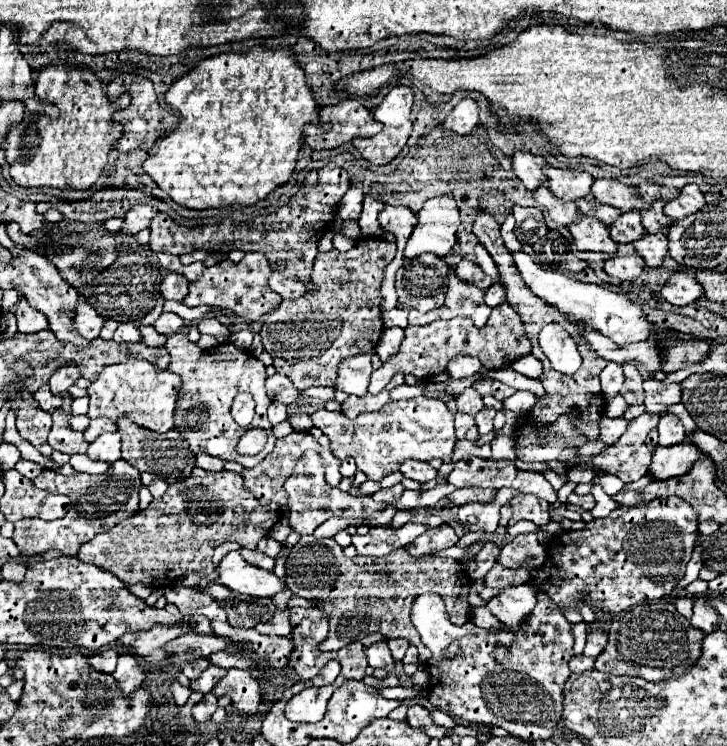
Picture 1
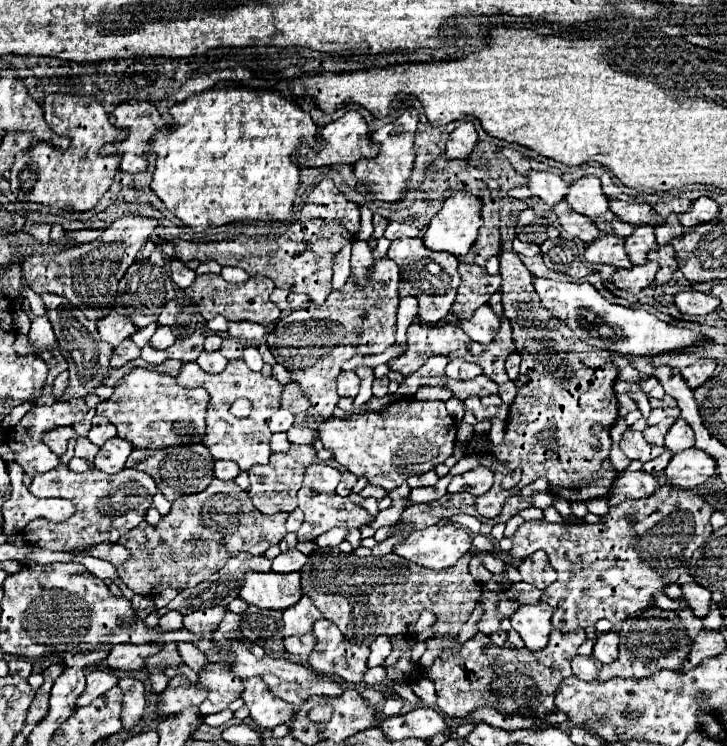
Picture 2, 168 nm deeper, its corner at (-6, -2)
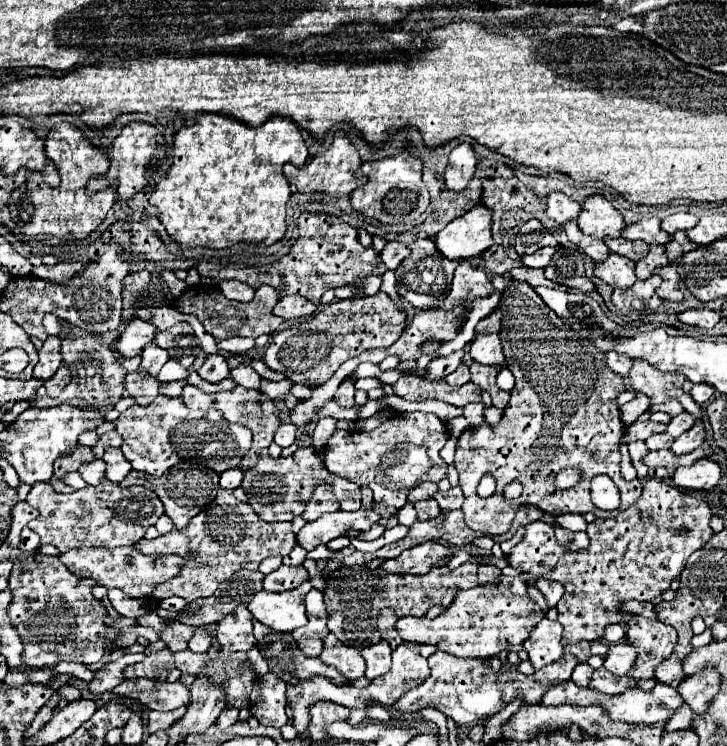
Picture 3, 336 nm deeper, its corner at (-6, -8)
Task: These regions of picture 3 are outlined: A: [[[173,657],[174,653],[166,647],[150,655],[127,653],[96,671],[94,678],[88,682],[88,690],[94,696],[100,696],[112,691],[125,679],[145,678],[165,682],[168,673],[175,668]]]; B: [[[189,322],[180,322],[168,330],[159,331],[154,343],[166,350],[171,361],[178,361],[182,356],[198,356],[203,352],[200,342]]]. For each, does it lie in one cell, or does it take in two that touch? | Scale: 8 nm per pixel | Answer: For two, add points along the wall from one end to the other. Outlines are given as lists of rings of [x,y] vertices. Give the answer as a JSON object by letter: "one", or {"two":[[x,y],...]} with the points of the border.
{"A":{"two":[[145,655],[143,660],[129,664],[122,671],[122,675],[125,678]]},"B":"one"}

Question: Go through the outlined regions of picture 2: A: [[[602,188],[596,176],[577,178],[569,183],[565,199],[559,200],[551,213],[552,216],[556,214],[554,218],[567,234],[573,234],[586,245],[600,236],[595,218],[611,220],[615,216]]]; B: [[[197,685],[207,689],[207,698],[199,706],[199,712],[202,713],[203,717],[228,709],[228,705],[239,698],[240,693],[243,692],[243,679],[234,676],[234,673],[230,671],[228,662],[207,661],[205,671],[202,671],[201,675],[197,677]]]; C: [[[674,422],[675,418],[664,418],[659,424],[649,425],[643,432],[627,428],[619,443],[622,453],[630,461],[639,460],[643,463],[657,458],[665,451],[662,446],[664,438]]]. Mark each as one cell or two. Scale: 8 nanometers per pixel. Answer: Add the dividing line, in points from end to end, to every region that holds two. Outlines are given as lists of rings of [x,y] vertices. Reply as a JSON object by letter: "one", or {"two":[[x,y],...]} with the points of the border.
{"A":{"two":[[565,198],[576,211],[587,215],[594,221]]},"B":"one","C":{"two":[[640,433],[648,443],[661,446]]}}

